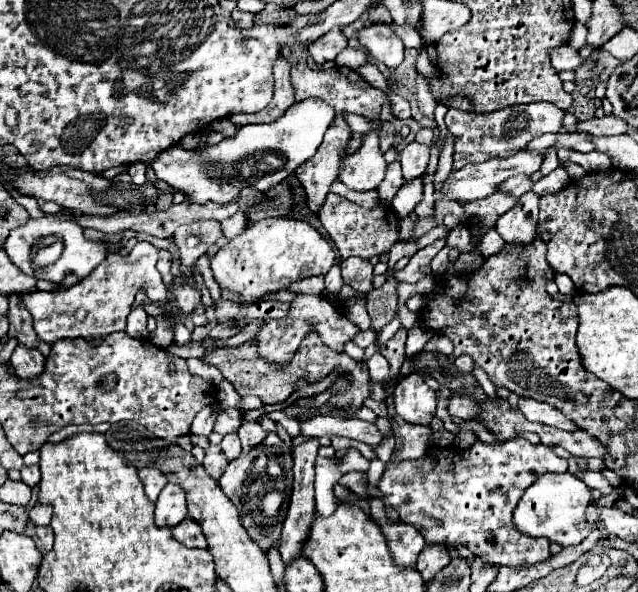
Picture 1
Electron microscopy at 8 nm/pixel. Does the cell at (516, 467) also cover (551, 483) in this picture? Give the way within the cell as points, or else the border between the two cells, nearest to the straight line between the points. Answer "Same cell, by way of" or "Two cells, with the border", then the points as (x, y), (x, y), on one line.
Two cells, with the border (550, 543), (547, 538), (531, 537), (523, 533), (515, 525), (514, 512), (525, 491), (539, 477), (547, 473), (567, 472)

